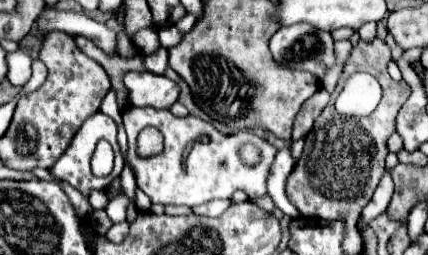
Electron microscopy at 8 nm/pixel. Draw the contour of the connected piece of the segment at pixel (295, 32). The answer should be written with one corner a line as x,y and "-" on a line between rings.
293,24
293,26
279,28
273,34
269,48
271,48
271,54
277,64
281,64
285,68
311,72
321,82
323,82
327,70
331,70
335,66
335,40
333,40
333,36
329,32
313,28
311,24

